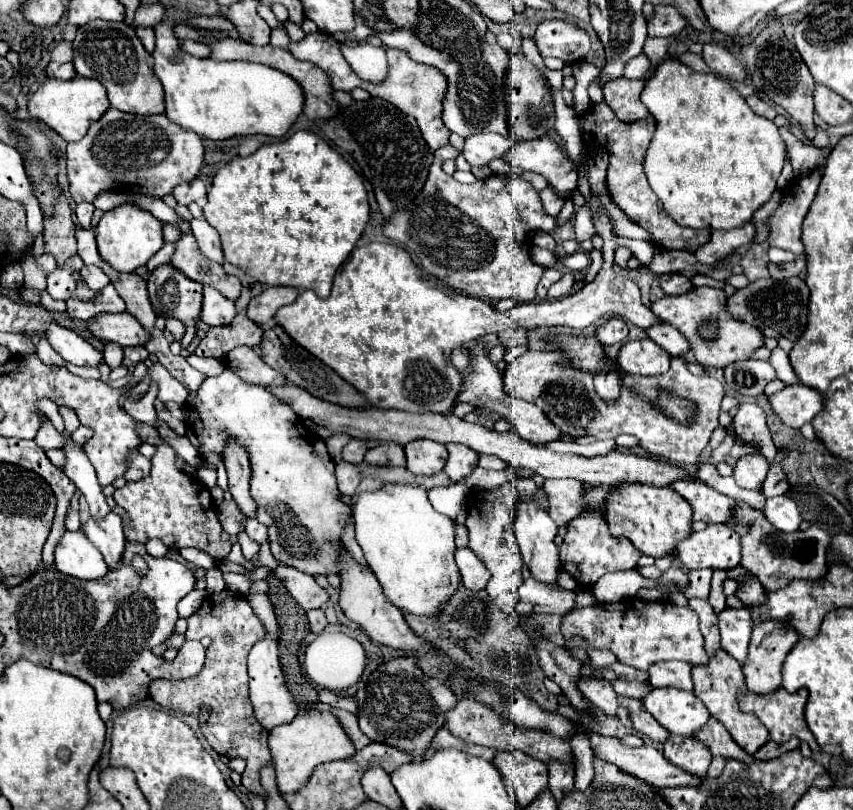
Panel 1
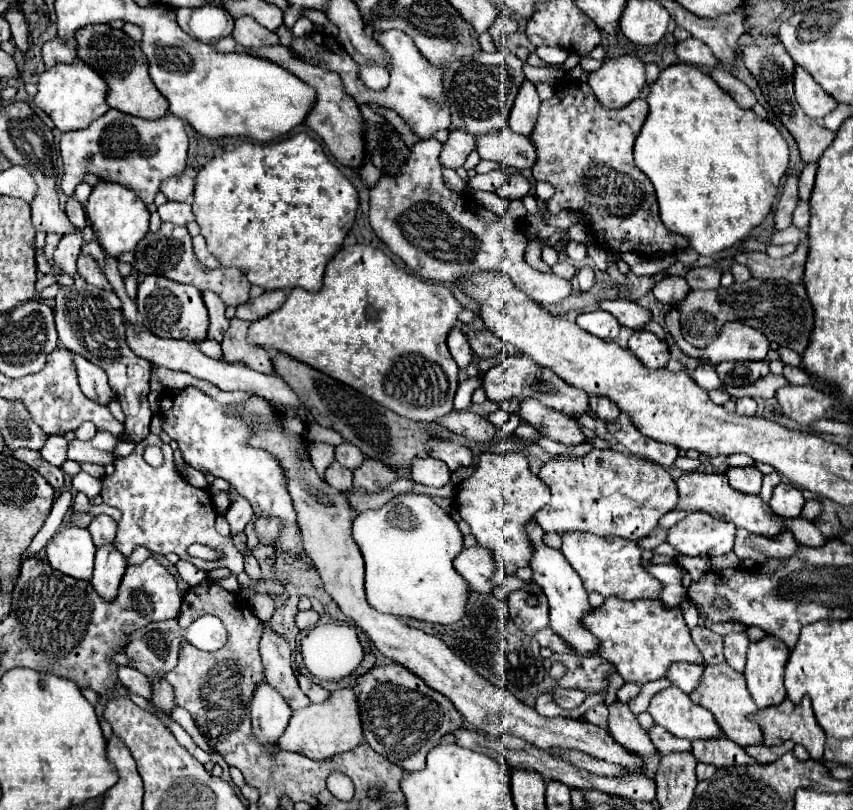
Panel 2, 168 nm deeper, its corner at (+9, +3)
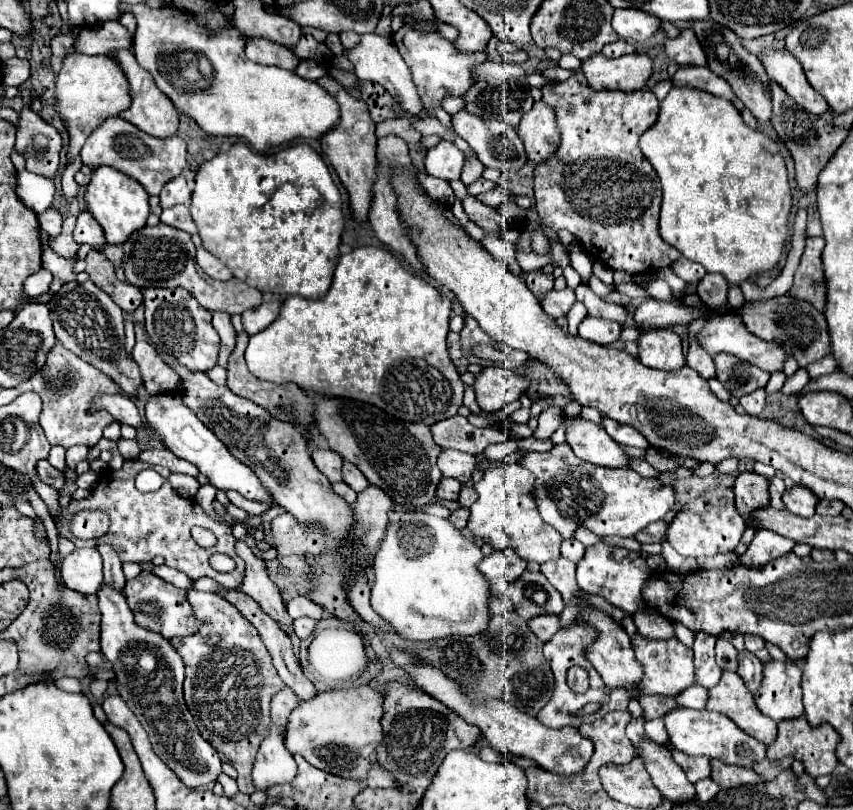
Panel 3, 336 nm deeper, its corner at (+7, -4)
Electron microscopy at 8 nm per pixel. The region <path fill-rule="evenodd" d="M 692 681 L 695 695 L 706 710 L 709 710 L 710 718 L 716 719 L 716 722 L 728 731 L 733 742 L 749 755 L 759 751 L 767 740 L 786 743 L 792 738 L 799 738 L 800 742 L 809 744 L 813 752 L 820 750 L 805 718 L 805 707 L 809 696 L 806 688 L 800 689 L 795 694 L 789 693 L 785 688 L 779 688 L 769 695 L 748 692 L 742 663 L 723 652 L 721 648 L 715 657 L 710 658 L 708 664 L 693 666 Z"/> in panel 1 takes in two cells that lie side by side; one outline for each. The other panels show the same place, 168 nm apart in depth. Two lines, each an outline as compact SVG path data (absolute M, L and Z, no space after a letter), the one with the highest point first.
M720 648L717 655L710 658L708 664L693 666L692 681L695 695L701 700L706 710L709 710L710 718L716 719L716 722L728 731L730 738L733 738L733 742L737 743L741 750L754 755L767 743L767 740L770 740L769 730L766 730L757 716L745 713L739 708L739 695L748 692L742 663L737 662L734 657Z
M779 688L769 695L756 695L753 692L744 692L739 695L738 703L741 711L754 714L759 721L769 730L770 741L775 743L786 743L792 738L799 738L800 742L810 745L811 750L819 751L820 747L813 736L813 732L807 725L805 718L805 707L808 701L809 692L806 688L791 694L785 688Z

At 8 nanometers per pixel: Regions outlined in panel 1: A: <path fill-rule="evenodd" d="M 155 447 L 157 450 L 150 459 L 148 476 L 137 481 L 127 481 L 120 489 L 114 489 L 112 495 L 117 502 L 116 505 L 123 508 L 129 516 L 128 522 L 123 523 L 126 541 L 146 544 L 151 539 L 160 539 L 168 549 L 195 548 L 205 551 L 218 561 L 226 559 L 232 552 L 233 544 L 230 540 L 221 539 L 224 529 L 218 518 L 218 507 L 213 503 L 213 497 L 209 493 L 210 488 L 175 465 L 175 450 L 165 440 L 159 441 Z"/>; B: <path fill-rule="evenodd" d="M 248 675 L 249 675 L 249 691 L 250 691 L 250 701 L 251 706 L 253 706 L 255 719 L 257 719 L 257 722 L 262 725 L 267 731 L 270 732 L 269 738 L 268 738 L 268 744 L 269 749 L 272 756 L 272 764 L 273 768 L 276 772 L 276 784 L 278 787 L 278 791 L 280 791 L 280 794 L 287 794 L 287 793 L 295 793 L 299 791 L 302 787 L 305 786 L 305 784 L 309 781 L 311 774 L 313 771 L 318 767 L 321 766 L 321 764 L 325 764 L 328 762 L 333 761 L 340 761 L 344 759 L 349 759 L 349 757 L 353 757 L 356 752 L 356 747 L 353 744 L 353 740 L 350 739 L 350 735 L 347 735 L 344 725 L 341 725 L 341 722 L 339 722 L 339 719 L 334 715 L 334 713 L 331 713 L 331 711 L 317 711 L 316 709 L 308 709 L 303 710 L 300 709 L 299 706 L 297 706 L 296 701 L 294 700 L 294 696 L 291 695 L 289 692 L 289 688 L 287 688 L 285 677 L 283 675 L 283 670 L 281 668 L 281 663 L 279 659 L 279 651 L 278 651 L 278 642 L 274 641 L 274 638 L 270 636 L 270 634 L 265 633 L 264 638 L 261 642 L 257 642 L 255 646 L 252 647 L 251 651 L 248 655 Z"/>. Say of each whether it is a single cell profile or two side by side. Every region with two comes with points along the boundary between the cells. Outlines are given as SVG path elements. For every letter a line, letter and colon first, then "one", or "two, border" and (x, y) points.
A: one
B: two, border (300, 709), (290, 722), (276, 726), (270, 732)

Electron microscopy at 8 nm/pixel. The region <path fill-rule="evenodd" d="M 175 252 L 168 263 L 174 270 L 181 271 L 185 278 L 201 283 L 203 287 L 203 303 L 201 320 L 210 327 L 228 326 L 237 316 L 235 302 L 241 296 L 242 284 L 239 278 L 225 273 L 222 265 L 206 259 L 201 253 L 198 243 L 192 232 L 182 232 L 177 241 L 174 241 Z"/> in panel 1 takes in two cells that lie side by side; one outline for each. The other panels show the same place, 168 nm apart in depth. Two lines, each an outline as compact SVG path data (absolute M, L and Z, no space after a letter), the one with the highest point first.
M182 232L174 241L175 252L168 263L174 270L181 271L193 282L209 285L230 301L237 302L241 296L242 284L239 278L225 273L222 265L206 259L201 253L192 232Z
M204 285L201 320L210 327L228 326L237 316L235 302L221 295L217 289Z

